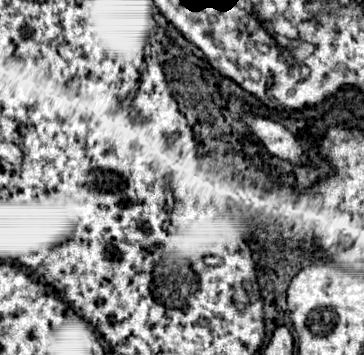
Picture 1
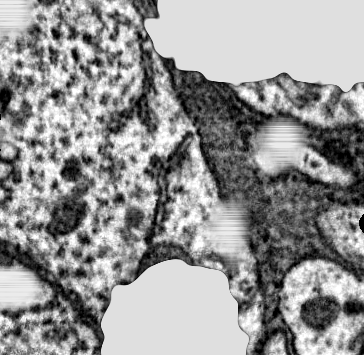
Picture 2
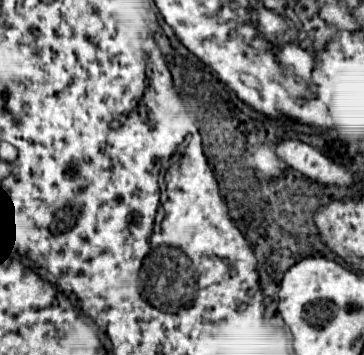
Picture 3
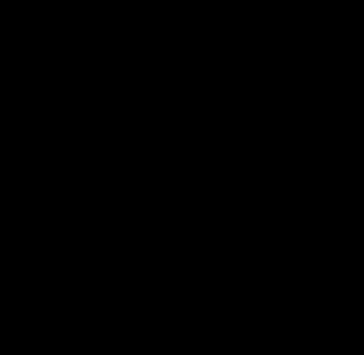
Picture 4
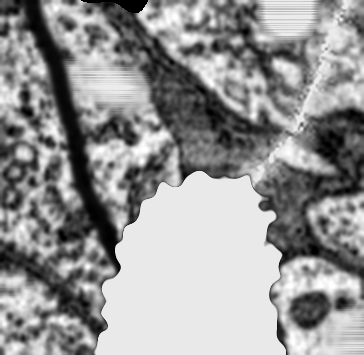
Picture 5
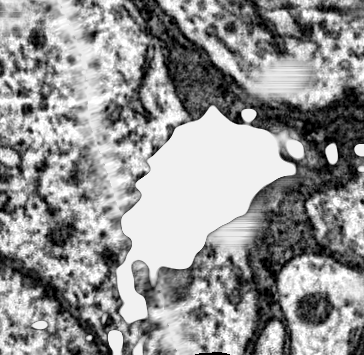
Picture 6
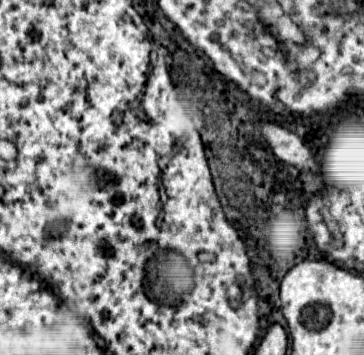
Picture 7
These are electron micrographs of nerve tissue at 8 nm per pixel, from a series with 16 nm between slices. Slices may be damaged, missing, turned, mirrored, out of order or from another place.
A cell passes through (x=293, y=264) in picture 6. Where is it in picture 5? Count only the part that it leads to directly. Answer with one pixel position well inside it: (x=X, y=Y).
(x=319, y=305)

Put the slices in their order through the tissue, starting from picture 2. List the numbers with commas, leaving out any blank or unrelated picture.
2, 3, 5, 6, 7, 1

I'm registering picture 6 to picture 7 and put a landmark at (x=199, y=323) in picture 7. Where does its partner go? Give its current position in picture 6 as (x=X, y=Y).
(x=196, y=316)

